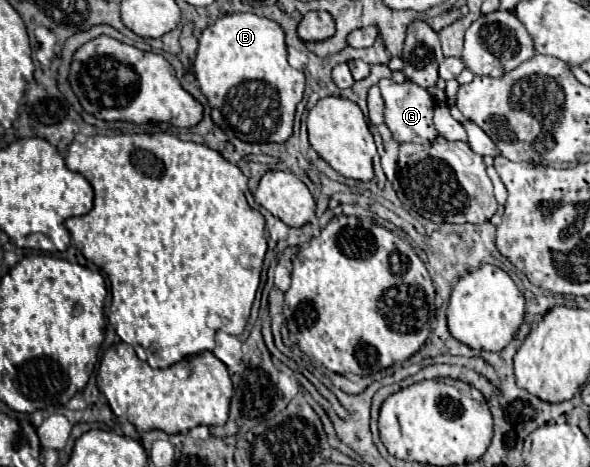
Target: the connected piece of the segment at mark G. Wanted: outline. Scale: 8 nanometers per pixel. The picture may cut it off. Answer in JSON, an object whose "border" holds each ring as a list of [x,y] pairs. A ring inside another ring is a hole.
{"border":[[[383,78],[379,82],[379,88],[381,88],[383,100],[385,100],[385,124],[399,144],[405,144],[405,142],[429,144],[431,140],[437,138],[439,132],[435,130],[435,124],[433,124],[435,98],[425,88],[421,88],[409,80],[403,84],[397,84],[391,78]]]}

